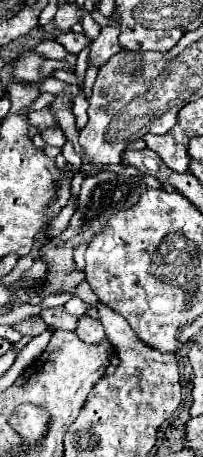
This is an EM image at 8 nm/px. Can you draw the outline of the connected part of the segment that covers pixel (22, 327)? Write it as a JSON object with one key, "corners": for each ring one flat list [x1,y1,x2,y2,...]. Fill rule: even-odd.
{"corners":[[28,318,28,320,20,322,20,324,16,324,16,328,18,328,24,336,38,336,40,332,44,332,46,324,36,324,36,322,32,322,32,320]]}

